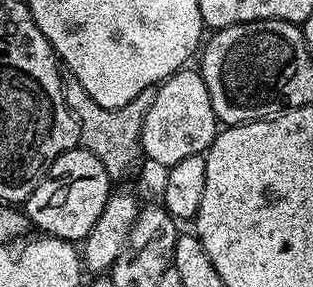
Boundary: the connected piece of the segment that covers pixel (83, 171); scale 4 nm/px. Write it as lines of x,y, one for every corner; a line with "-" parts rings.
76,148
57,156
51,163
47,175
28,196
25,213
34,227
37,225
43,229
40,231
44,235
78,243
86,239
93,224
97,224
97,216
101,216
101,208
105,208
112,193
113,179
105,164
101,164
101,160
93,156
93,152

